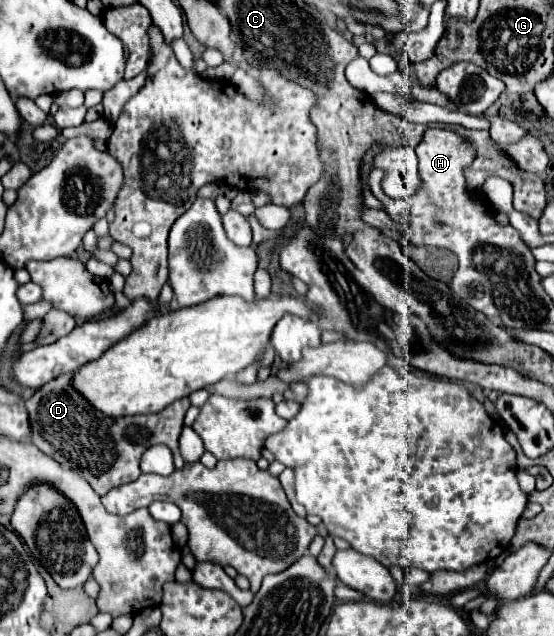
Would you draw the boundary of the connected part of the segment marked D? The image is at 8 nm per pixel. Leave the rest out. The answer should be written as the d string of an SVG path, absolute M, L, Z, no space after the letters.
M67 373L37 389L35 395L25 401L25 407L31 421L31 443L59 465L79 471L79 475L83 475L99 495L135 481L141 475L139 459L151 445L165 443L173 451L175 467L183 469L185 465L179 451L179 435L183 429L183 417L189 409L187 397L171 403L167 407L167 417L165 411L159 411L113 419L91 407L91 403L75 391L73 373Z

